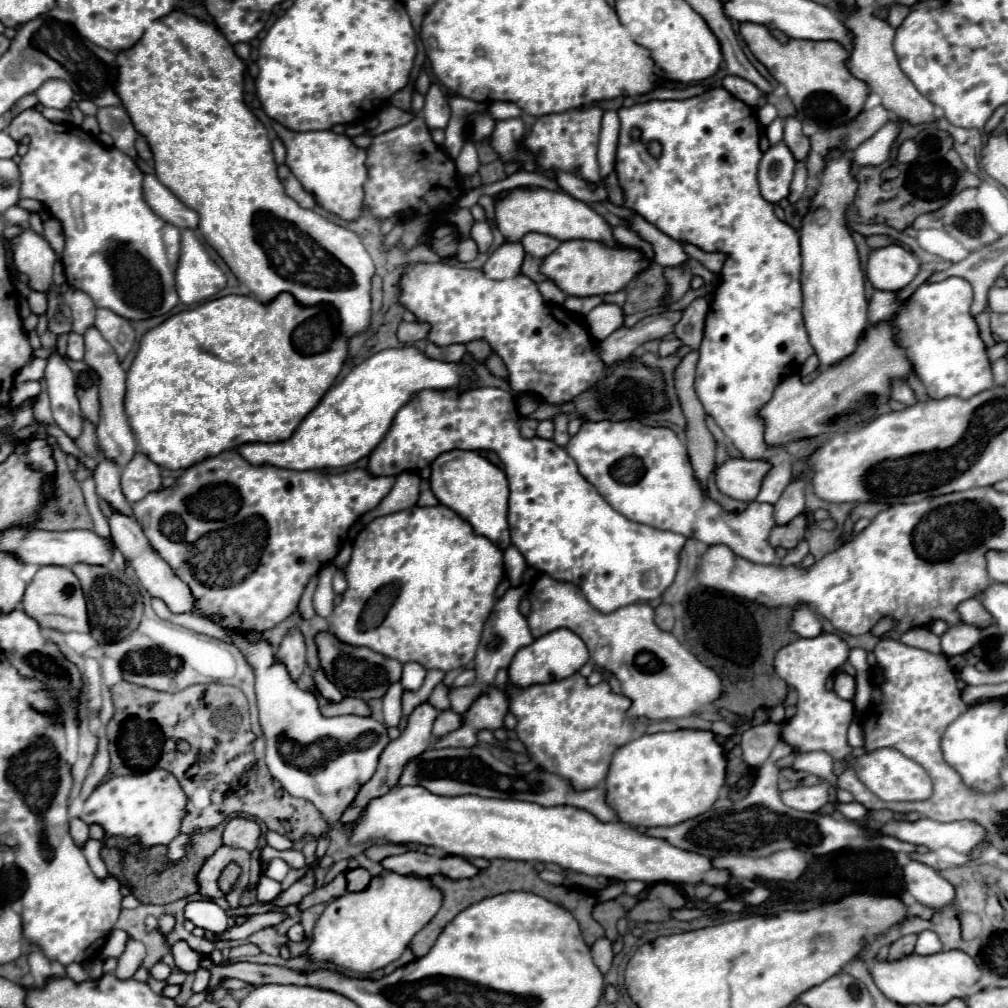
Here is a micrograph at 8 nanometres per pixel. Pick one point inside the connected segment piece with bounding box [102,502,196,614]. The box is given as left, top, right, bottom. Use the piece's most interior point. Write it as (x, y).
(155, 575)

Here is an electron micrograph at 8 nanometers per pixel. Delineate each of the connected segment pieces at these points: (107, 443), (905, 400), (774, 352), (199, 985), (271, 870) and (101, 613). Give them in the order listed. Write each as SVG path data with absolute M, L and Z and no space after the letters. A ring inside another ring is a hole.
M90 328L84 334L84 342L86 342L86 356L84 362L100 376L100 420L96 424L96 436L98 436L98 444L102 450L102 456L112 460L114 464L118 464L120 468L124 468L136 454L136 440L132 434L132 428L128 424L128 416L124 412L124 380L126 380L126 372L120 366L120 360L114 352L114 348L100 336L100 332L96 328Z
M900 380L900 384L896 384L896 388L892 388L892 398L898 400L898 402L902 402L904 406L912 406L912 404L916 404L914 392L910 390L910 386L908 386L904 380Z
M712 88L712 90L708 90L708 92L700 94L700 96L686 98L686 100L664 100L664 102L662 100L650 100L646 104L634 104L630 108L620 108L618 116L620 116L620 124L622 126L620 126L620 142L618 142L618 152L616 152L616 172L620 176L620 184L624 184L624 192L628 192L628 200L626 200L624 206L634 210L642 218L646 218L650 224L654 224L658 230L662 230L664 234L672 236L674 240L696 244L704 252L724 252L730 258L730 272L722 272L720 284L714 290L710 312L706 316L706 330L704 330L704 340L702 340L702 346L700 346L700 362L698 362L698 370L696 370L696 394L698 394L706 414L710 414L716 420L716 424L724 430L724 434L734 442L734 446L746 458L762 458L762 452L766 450L764 424L760 424L760 420L756 420L756 408L762 408L772 398L774 388L784 378L788 378L792 374L798 374L802 364L806 362L808 356L814 354L814 350L812 350L812 346L808 342L808 334L806 334L806 328L804 328L804 322L802 322L800 234L798 234L796 228L792 228L790 224L786 224L786 222L776 218L774 204L766 202L760 196L760 190L758 190L756 172L758 172L758 162L762 158L762 152L760 152L760 146L758 146L758 120L756 120L756 114L748 104L744 104L742 100L732 96L728 90ZM632 128L640 128L642 130L642 140L640 142L634 142L630 138ZM650 140L658 140L662 144L662 156L660 158L652 158L648 154L646 144Z
M198 968L194 972L196 980L194 980L194 992L204 992L208 988L208 982L210 982L210 972L204 972L204 968Z
M270 860L268 868L262 874L268 876L268 878L272 878L272 880L276 880L276 882L282 882L284 876L288 874L288 870L290 870L290 866L284 860Z
M74 564L70 568L82 584L86 602L88 602L88 616L92 624L92 638L98 642L114 642L130 634L138 628L144 612L144 602L138 586L132 578L128 578L120 570L110 570L106 566L90 566L90 564Z

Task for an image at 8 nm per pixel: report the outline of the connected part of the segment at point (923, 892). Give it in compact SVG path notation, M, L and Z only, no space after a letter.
M910 862L908 866L904 866L904 880L908 892L926 908L942 910L954 904L954 886L944 880L934 868L922 862Z

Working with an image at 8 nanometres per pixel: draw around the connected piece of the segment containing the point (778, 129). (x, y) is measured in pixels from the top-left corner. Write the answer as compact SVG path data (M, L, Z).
M776 118L776 120L766 128L766 134L768 134L768 140L770 140L772 146L782 140L782 132L784 132L784 120L782 120L782 118Z

